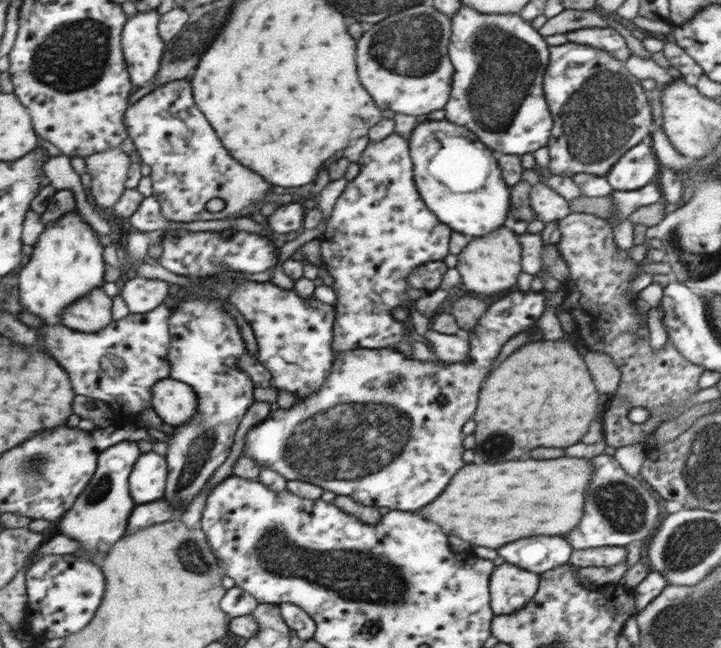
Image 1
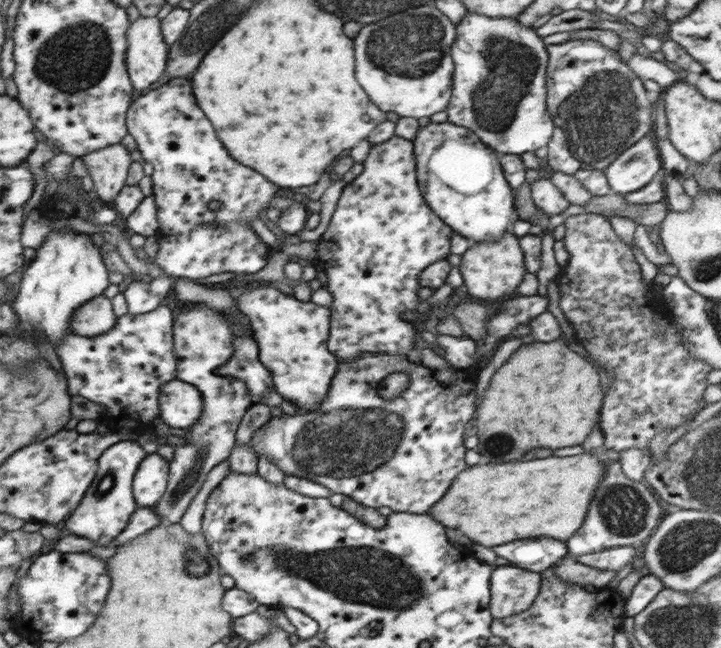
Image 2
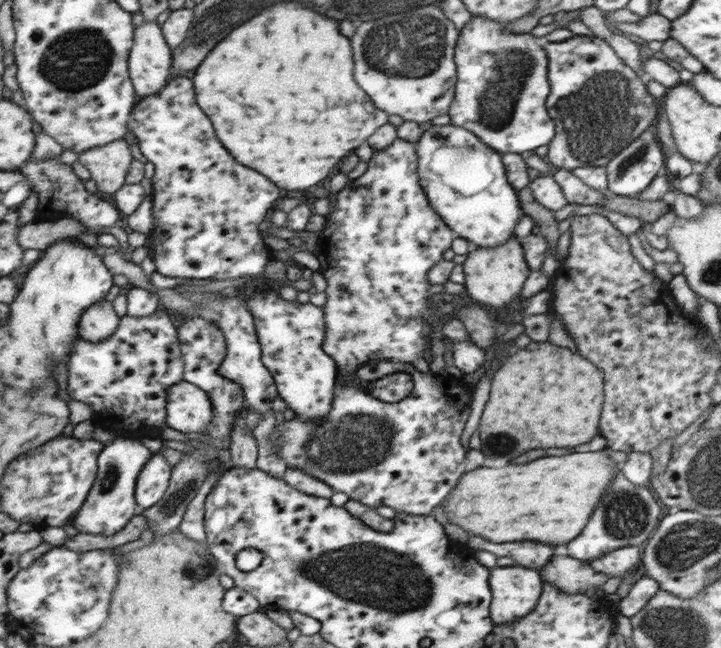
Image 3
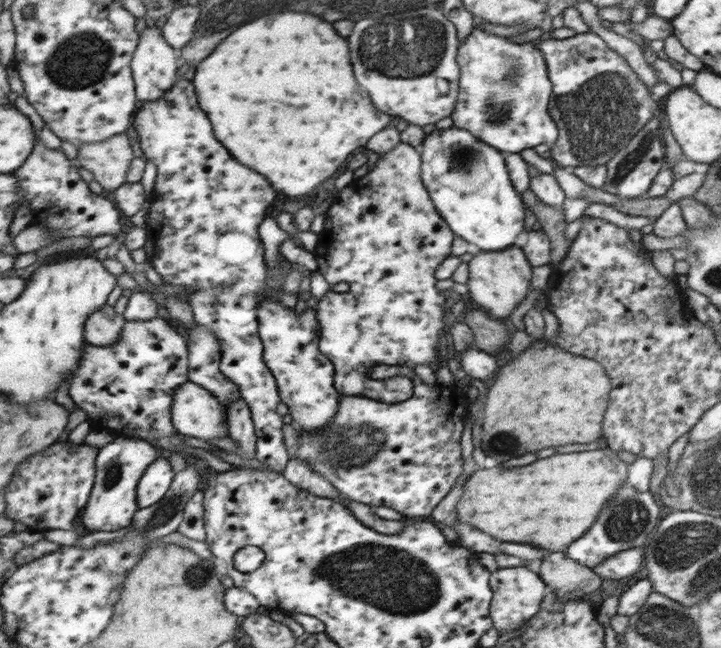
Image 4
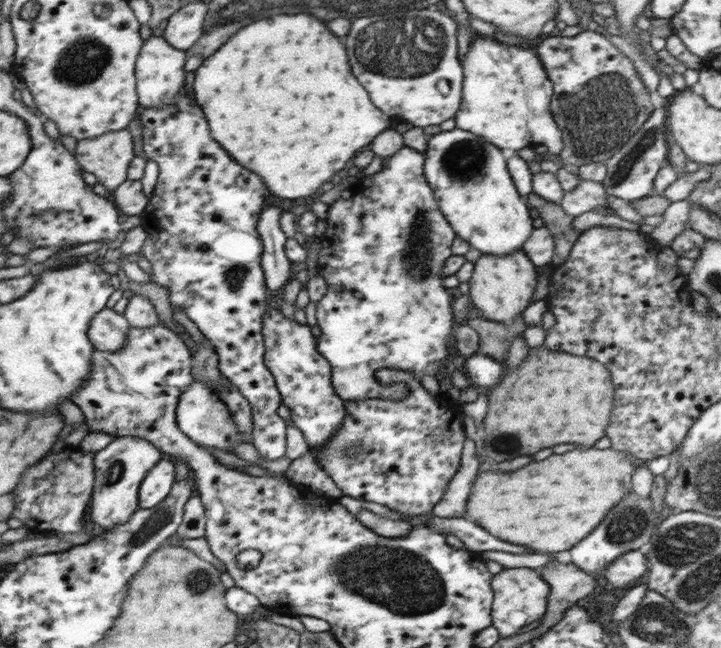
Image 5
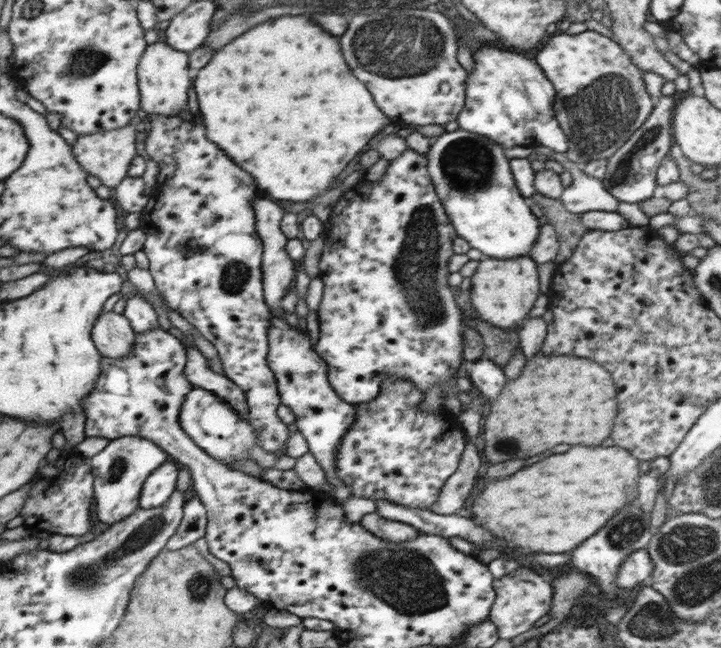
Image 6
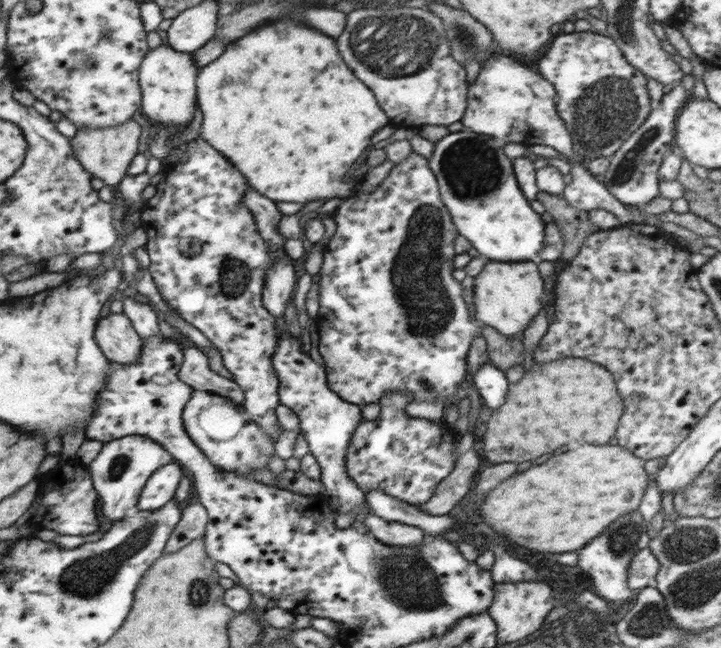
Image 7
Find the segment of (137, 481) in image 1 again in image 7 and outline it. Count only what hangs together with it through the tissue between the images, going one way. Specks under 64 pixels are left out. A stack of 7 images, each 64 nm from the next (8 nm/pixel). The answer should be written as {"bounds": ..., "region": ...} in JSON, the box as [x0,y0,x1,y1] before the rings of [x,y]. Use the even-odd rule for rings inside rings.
{"bounds":[138,462,188,512],"region":[[[179,462],[163,466],[145,485],[140,496],[138,510],[153,512],[162,509],[176,498],[176,492],[184,476],[188,476]]]}

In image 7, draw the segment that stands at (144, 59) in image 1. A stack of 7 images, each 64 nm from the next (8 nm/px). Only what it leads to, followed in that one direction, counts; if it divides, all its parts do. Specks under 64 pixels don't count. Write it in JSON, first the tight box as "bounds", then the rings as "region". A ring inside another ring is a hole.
{"bounds":[140,44,199,130],"region":[[[162,44],[150,50],[140,68],[144,114],[160,124],[169,124],[185,130],[193,120],[198,72],[199,68],[193,62],[190,53],[177,51],[170,45]]]}

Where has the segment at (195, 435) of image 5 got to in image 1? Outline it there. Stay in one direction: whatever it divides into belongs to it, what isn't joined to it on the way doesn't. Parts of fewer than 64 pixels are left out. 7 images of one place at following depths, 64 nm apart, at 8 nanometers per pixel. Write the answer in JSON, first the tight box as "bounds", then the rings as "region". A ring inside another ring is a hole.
{"bounds":[153,378,198,426],"region":[[[167,378],[153,386],[154,409],[160,421],[175,426],[185,422],[198,412],[196,391],[185,382]]]}

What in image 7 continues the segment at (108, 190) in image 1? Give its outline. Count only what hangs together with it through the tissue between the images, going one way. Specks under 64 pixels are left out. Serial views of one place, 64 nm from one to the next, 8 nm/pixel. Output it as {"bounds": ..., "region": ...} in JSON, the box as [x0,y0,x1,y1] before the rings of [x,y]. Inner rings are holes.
{"bounds":[72,120,143,186],"region":[[[135,120],[115,125],[113,127],[83,127],[78,129],[77,135],[72,139],[76,157],[93,176],[103,180],[104,184],[116,186],[128,176],[129,167],[133,159],[139,154],[139,140],[143,134],[143,126]]]}

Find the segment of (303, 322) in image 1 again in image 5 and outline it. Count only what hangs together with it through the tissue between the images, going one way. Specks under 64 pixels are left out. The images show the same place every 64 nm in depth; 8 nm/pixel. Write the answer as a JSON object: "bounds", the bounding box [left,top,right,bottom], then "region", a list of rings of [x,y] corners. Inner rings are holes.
{"bounds":[265,308,346,448],"region":[[[273,308],[269,310],[269,322],[265,322],[265,338],[269,338],[265,362],[269,362],[268,370],[273,370],[272,376],[277,378],[277,386],[281,386],[281,402],[289,409],[293,426],[302,432],[308,448],[323,448],[341,426],[346,406],[332,386],[328,360],[316,350],[316,333]]]}

